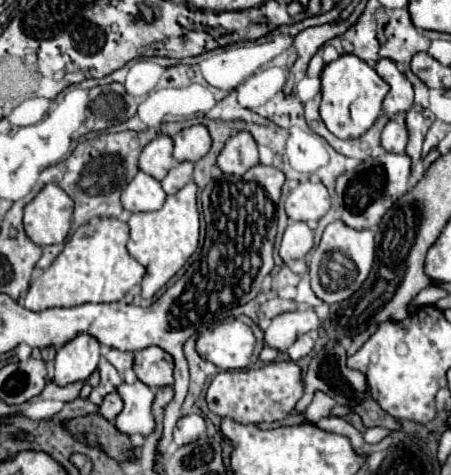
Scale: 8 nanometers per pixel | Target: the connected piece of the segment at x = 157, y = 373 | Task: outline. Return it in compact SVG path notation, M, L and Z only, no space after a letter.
M145 347L135 353L133 371L151 389L173 385L173 359L159 347Z

